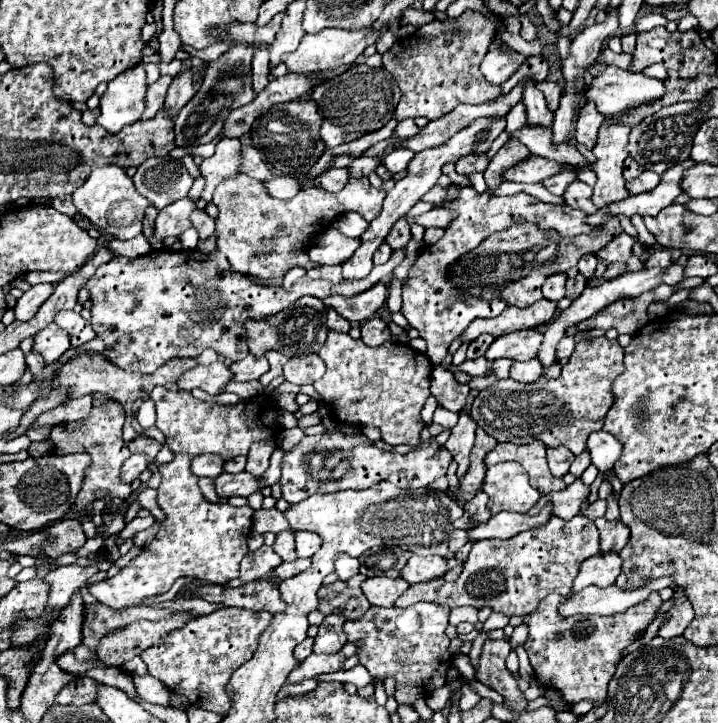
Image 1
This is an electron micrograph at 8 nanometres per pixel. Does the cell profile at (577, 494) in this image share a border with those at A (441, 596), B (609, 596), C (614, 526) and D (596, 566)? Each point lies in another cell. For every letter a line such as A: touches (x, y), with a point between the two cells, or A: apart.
A: touches (564, 519)
B: apart
C: apart
D: apart

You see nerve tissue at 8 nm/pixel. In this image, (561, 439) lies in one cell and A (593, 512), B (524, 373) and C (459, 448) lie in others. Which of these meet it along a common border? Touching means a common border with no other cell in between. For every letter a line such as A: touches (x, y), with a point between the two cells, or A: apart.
A: apart
B: touches (524, 382)
C: touches (472, 418)

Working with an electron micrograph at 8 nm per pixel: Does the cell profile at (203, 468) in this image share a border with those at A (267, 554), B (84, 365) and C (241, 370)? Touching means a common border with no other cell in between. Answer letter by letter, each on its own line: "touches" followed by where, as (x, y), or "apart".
A: apart
B: apart
C: apart

